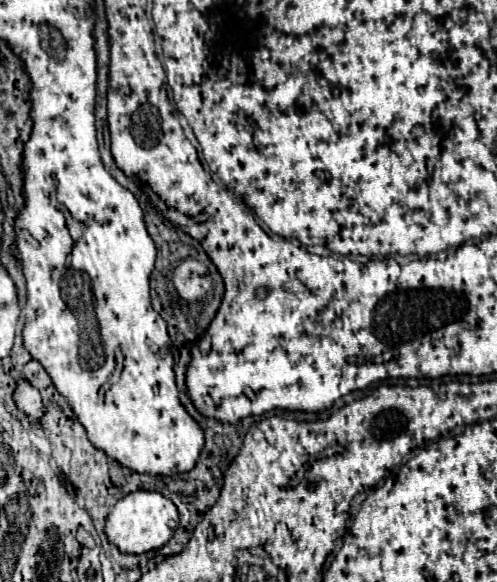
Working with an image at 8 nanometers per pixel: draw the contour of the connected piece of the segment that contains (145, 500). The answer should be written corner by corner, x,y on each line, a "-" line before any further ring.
138,490
118,500
106,518
108,542
114,544
120,552
128,554
144,554
162,548
174,536
176,528
178,528
178,510
172,504
172,500
164,498
160,492
148,492
148,490

